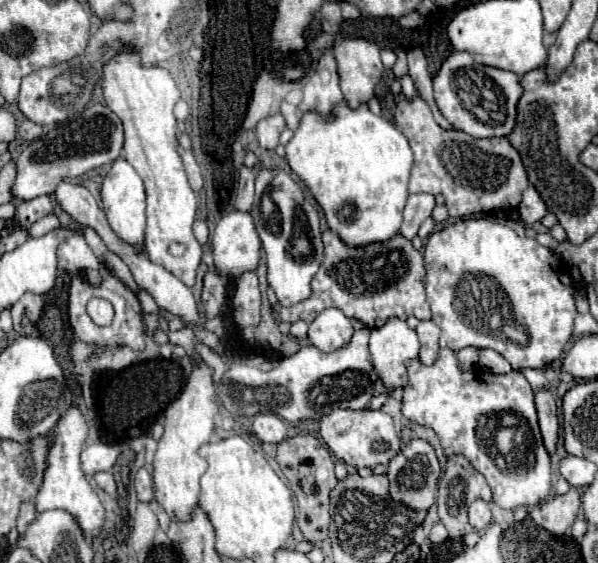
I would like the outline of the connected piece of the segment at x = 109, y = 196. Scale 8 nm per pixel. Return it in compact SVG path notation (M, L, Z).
M116 159L112 163L112 169L108 171L102 189L100 189L100 197L102 197L102 209L106 213L106 219L110 223L110 227L114 229L114 233L132 243L132 245L142 245L144 239L144 227L146 227L146 217L144 217L144 185L142 179L136 175L136 171L124 161L124 159Z

